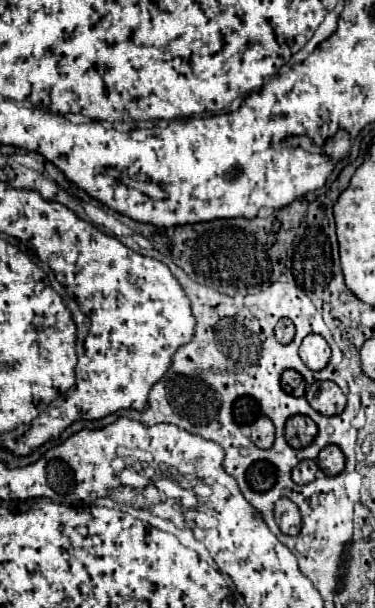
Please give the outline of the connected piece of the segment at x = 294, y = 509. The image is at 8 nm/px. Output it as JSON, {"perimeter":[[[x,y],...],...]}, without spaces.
{"perimeter":[[[281,497],[277,503],[275,503],[275,521],[279,525],[279,529],[287,535],[297,535],[301,531],[301,513],[299,513],[299,507],[287,499],[287,497]]]}

